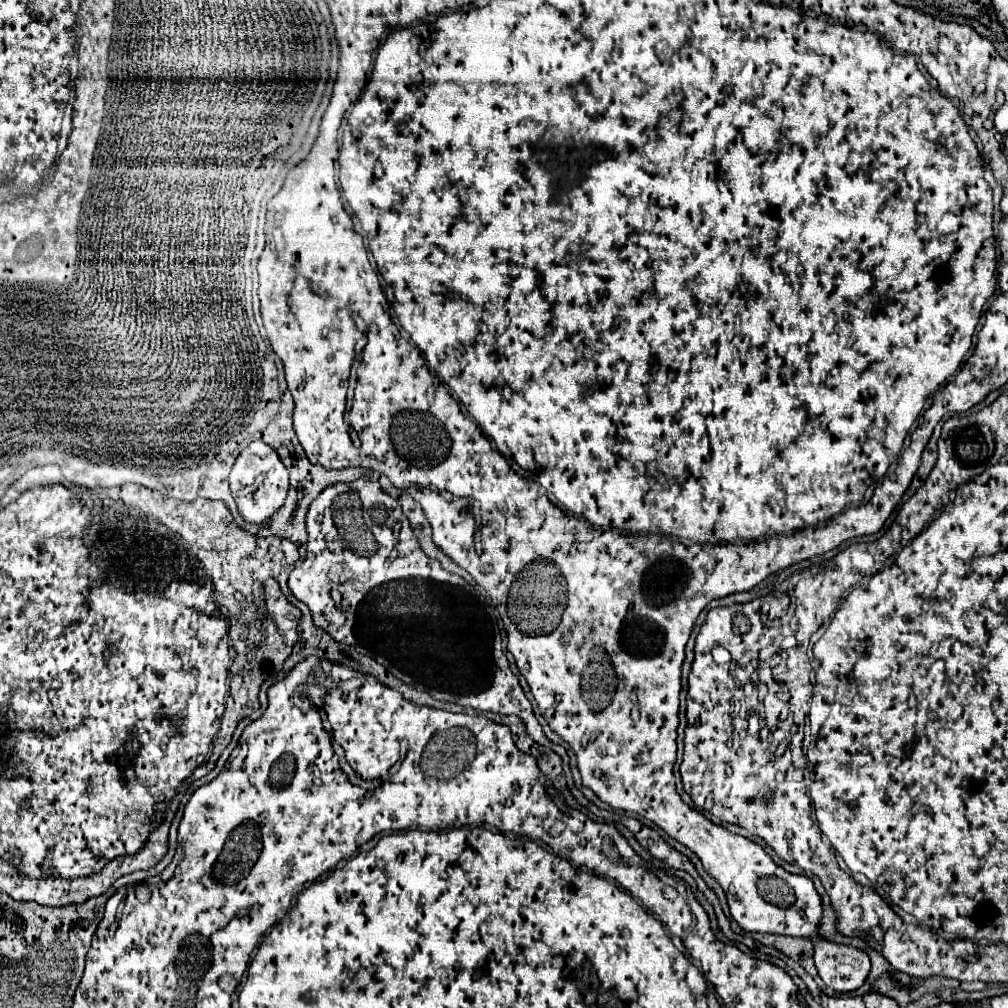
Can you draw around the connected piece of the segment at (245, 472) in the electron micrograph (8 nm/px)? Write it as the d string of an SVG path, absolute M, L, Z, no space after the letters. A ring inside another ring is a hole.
M252 441L238 455L228 481L230 481L230 489L232 489L232 495L238 503L242 517L250 523L264 523L274 511L282 507L286 493L288 493L288 471L282 465L278 453L272 447L268 447L264 441ZM262 479L264 479L264 487L262 485L258 487Z

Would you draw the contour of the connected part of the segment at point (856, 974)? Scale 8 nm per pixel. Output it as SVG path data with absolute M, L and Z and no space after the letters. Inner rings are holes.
M816 939L814 961L820 979L838 993L856 991L870 973L870 959L866 953L824 939Z

